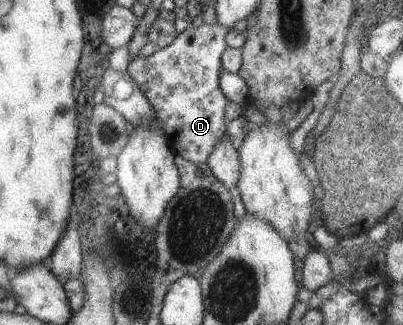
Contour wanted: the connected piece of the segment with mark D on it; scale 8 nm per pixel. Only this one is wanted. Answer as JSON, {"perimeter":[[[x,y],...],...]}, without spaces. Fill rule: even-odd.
{"perimeter":[[[202,24],[192,28],[188,26],[180,32],[166,47],[158,49],[149,56],[134,57],[128,62],[128,75],[133,77],[141,92],[149,101],[165,133],[168,147],[175,155],[183,157],[186,161],[199,164],[211,154],[212,146],[223,138],[226,128],[225,105],[226,97],[218,85],[218,76],[221,69],[220,56],[225,48],[225,35],[227,27],[218,24]]]}

